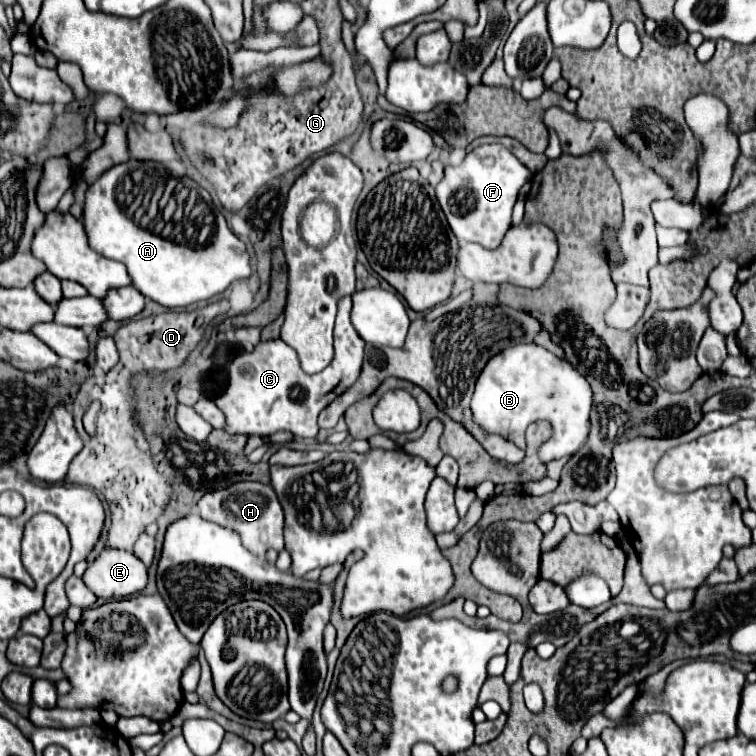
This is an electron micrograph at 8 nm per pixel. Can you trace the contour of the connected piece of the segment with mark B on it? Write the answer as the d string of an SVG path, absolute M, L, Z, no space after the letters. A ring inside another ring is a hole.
M520 344L496 354L480 372L472 396L474 422L488 434L498 434L522 450L526 450L526 428L536 420L548 420L554 434L540 450L540 454L546 454L546 462L572 456L586 444L590 434L590 410L592 390L586 378L576 374L566 360L538 344Z

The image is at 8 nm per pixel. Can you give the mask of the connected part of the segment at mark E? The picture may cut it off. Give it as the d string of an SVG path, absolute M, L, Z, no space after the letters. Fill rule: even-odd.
M106 548L94 564L88 566L84 582L98 598L122 600L146 588L148 568L134 552Z

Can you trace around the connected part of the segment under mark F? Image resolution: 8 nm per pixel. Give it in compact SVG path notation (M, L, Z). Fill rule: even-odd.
M488 144L468 152L460 166L446 166L444 178L436 186L436 198L460 242L476 242L484 248L498 248L508 228L512 228L512 208L518 200L518 192L530 180L532 172L516 160L510 150Z

